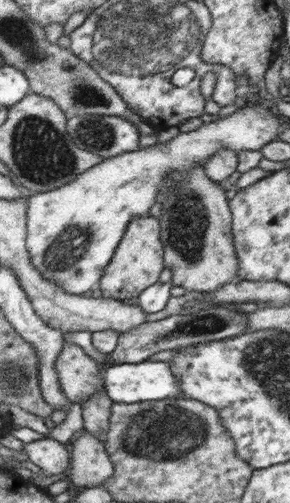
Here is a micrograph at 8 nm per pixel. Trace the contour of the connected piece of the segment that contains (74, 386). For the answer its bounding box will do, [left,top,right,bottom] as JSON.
[55,341,104,403]

